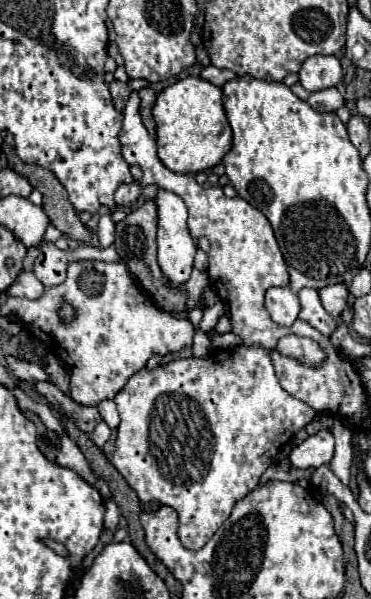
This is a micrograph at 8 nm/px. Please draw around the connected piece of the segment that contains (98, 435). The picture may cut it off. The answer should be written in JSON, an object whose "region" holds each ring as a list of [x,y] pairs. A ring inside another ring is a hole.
{"region":[[[100,421],[100,423],[96,425],[96,429],[90,433],[90,437],[92,437],[92,441],[94,441],[98,447],[102,447],[102,445],[108,441],[108,437],[110,437],[110,427],[108,427],[104,421]]]}

